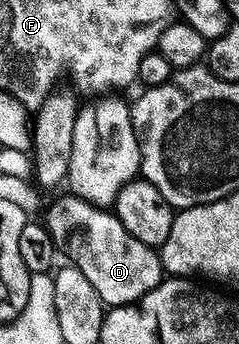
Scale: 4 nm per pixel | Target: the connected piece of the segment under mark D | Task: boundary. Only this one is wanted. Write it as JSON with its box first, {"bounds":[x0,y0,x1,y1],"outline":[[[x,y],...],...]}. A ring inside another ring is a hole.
{"bounds":[46,192,162,308],"outline":[[[69,192],[63,194],[63,198],[56,199],[46,210],[46,231],[55,240],[61,239],[61,234],[66,234],[69,261],[92,284],[103,304],[110,308],[129,306],[144,299],[152,288],[162,283],[162,259],[155,247],[136,240],[136,236],[132,236],[128,228],[120,224],[117,214],[109,209],[93,206]]]}

